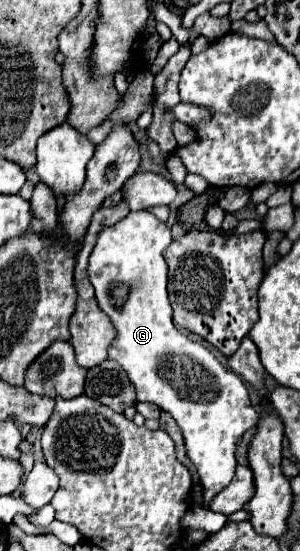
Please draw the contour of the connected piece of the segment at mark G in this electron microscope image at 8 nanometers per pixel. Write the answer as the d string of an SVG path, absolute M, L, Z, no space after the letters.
M132 211L114 227L100 231L100 237L90 255L88 275L96 289L96 299L98 299L100 309L110 317L110 321L118 333L116 339L108 347L108 359L116 361L126 371L128 379L134 385L138 401L154 403L176 419L178 427L184 433L188 457L196 465L202 485L206 489L204 507L208 507L210 499L232 481L234 469L236 469L236 459L234 459L236 441L242 437L242 433L246 429L250 429L258 423L258 411L256 411L242 379L236 373L228 371L212 355L212 351L208 347L204 347L198 341L192 341L188 335L180 333L174 327L172 307L170 307L168 291L166 291L168 267L162 257L162 251L170 243L172 243L170 229L164 221L160 221L158 217L154 217L148 211Z

